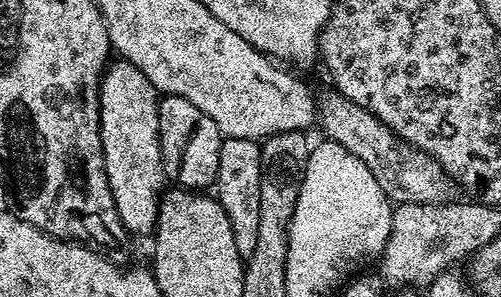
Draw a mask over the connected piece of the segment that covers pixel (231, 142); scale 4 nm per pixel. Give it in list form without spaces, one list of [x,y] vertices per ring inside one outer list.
[[[224,137],[219,150],[219,174],[215,198],[223,206],[235,234],[235,250],[247,258],[259,242],[259,182],[261,181],[261,144],[247,138]]]

